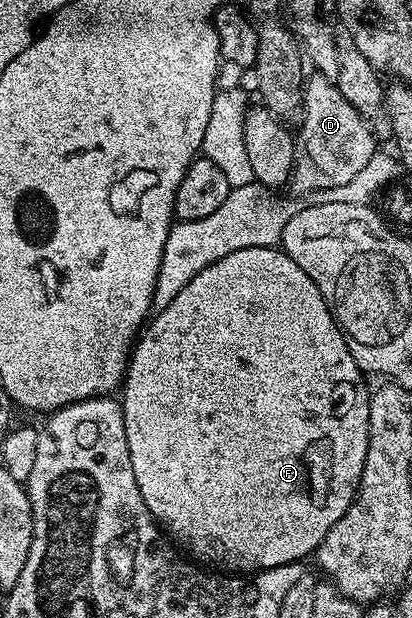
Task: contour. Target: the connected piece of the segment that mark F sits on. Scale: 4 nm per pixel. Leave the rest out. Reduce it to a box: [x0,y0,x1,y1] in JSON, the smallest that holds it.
[119,247,371,574]

